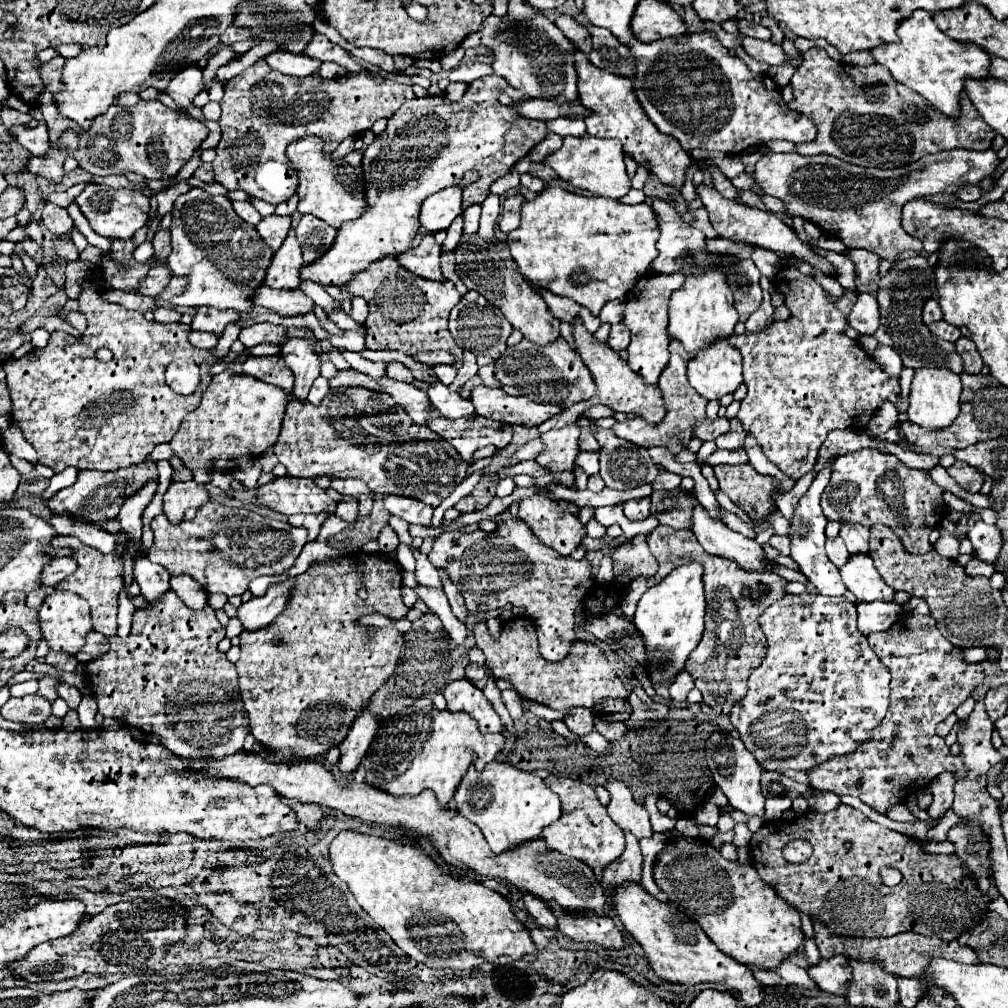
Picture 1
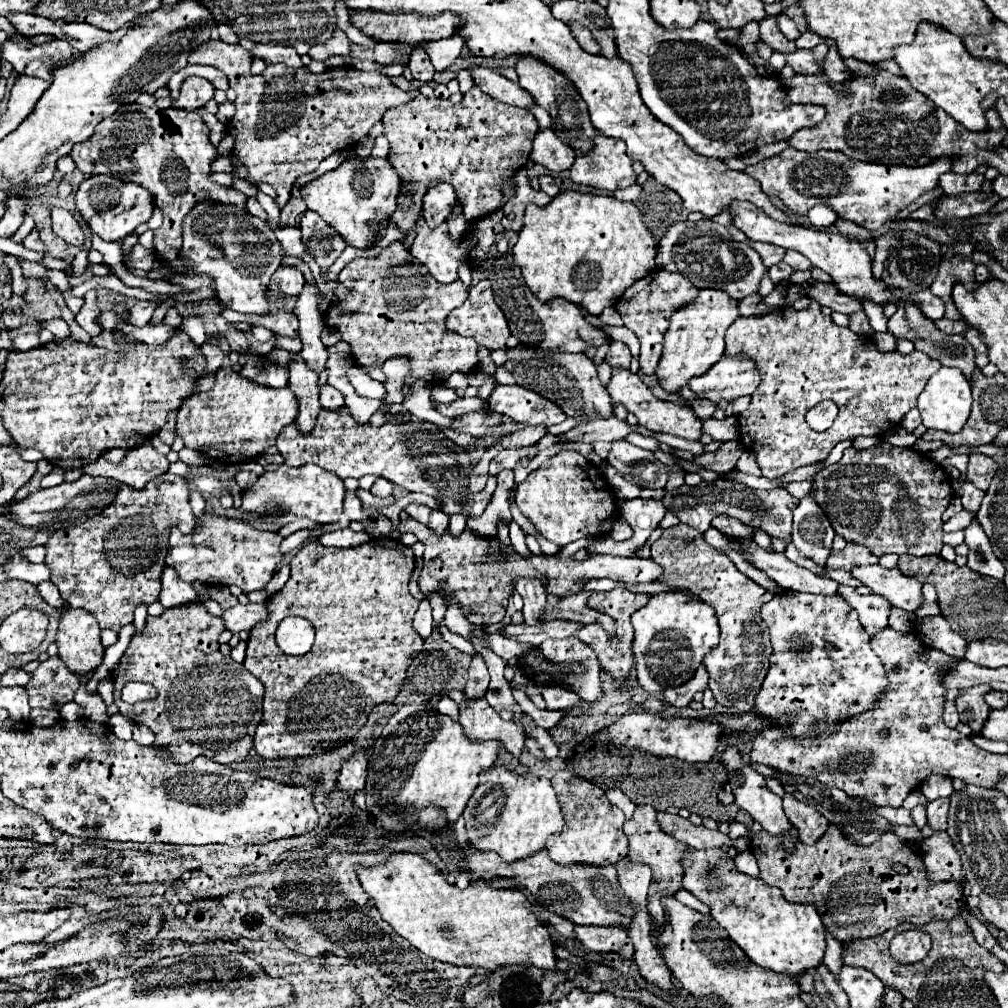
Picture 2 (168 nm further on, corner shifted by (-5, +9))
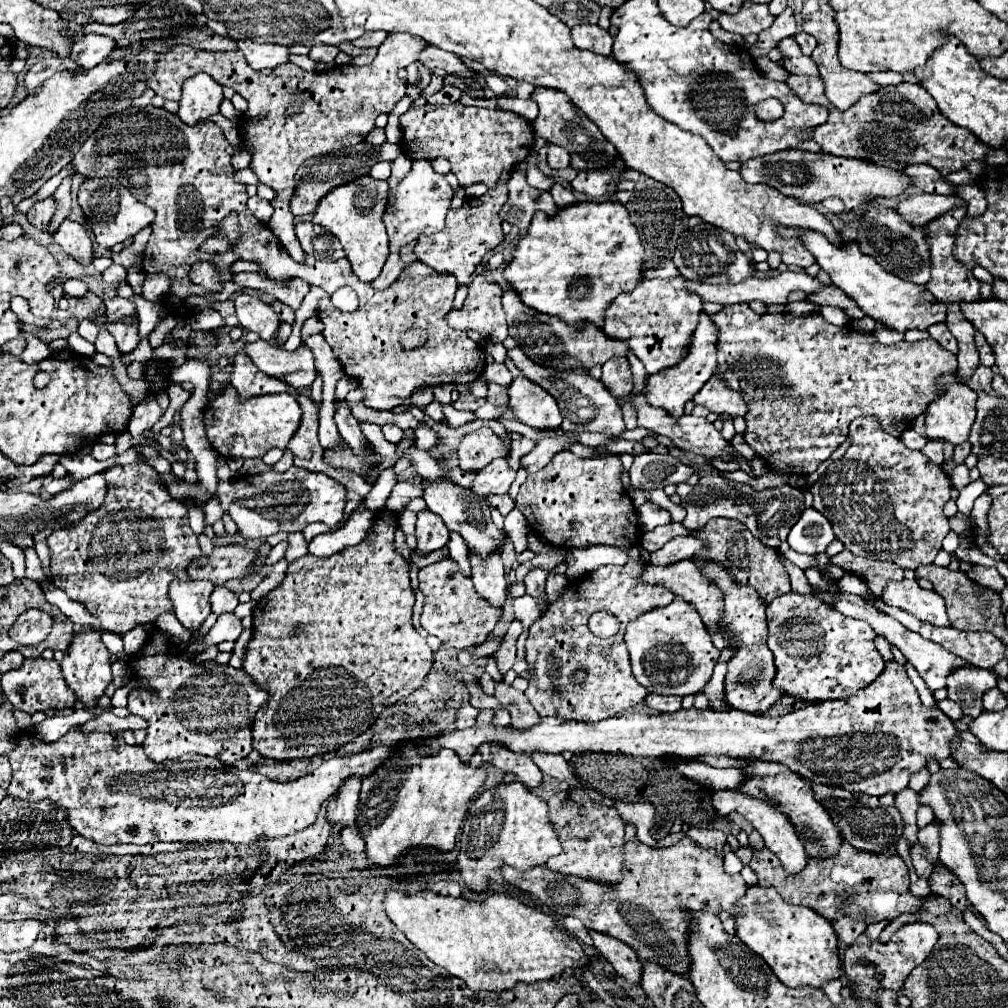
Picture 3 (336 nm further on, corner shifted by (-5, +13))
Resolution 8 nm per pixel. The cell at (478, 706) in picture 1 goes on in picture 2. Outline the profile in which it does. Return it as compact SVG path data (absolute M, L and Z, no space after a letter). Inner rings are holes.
M465 698L459 706L459 722L475 740L499 740L509 752L521 754L525 732L513 720L503 720L485 698Z

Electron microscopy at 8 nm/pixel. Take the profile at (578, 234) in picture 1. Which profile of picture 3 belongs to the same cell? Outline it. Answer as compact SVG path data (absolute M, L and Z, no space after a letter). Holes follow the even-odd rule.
M583 202L559 210L555 218L535 214L513 260L503 268L503 278L535 312L557 316L577 330L585 324L601 328L609 304L641 280L643 254L643 244L623 204Z

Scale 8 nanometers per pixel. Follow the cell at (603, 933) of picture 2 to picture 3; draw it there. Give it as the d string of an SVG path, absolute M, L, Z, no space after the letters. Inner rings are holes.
M591 932L591 938L595 942L595 948L611 962L611 966L619 976L623 976L629 984L641 982L643 966L635 958L635 952L629 946L623 946L623 942L615 938L607 938L607 934L599 934L599 932Z

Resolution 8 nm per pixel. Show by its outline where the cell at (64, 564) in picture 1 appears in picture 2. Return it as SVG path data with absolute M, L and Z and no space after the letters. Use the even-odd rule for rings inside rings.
M13 558L7 564L7 574L9 574L9 578L19 578L19 580L25 580L25 582L31 582L31 584L39 584L43 580L49 580L51 570L49 570L49 566L45 562L31 564L27 560Z

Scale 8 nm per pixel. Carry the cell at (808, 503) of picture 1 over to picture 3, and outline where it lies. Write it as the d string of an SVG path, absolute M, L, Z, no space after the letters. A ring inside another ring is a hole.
M813 508L803 512L803 518L791 528L787 542L793 550L805 554L821 554L835 540L829 520Z

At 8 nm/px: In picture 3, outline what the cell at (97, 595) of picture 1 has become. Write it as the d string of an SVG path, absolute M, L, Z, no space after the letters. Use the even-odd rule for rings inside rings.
M137 462L137 464L129 464L129 466L113 466L109 470L103 472L105 480L107 480L107 496L103 500L103 504L93 510L91 514L87 514L85 518L81 518L79 522L73 522L73 524L67 524L63 526L61 530L53 532L49 536L49 550L51 550L51 582L61 588L71 600L75 602L81 602L93 616L97 616L105 628L109 628L109 632L119 632L119 634L125 634L129 630L133 630L135 626L139 624L145 624L145 622L155 622L155 618L159 618L161 614L165 612L173 612L173 604L171 604L171 598L169 598L169 584L173 580L181 580L181 582L187 582L191 580L185 570L191 562L195 562L197 558L201 558L201 548L199 548L199 542L197 542L197 536L193 534L193 530L189 528L189 518L187 518L187 508L177 502L177 500L171 500L171 496L167 494L167 490L163 490L163 486L153 480L155 478L155 470L143 462Z

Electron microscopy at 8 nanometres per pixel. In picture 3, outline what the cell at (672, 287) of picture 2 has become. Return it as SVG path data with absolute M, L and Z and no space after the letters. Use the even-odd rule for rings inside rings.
M645 278L631 294L621 294L615 302L605 310L605 336L613 340L625 340L635 356L643 362L647 374L657 374L667 366L677 366L689 346L693 332L699 324L701 302L695 294L687 294L683 290L683 278Z

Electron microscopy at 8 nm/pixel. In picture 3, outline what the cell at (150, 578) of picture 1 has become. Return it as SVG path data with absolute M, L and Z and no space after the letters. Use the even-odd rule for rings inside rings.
M175 580L171 584L169 594L175 606L175 616L187 630L197 630L211 614L209 596L213 588L215 586L205 580L189 580L189 582Z

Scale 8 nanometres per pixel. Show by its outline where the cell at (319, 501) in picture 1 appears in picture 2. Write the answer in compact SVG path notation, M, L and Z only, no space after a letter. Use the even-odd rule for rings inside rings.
M283 464L275 472L265 472L251 488L243 490L241 508L245 512L255 512L259 516L277 516L277 528L295 522L303 516L321 524L331 524L337 522L343 514L343 496L345 488L341 478L323 470L321 466L307 464L293 468Z

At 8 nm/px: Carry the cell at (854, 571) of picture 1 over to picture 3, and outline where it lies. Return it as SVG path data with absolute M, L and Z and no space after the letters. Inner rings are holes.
M903 580L903 582L891 582L887 586L883 600L889 606L897 606L919 620L931 622L935 626L951 626L945 614L943 598L935 590L923 590L917 580Z

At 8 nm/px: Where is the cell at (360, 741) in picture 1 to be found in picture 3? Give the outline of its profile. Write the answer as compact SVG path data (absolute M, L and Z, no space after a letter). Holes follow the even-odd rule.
M351 778L351 782L347 782L347 786L343 786L343 790L339 790L339 794L335 794L335 798L331 798L331 802L327 806L329 826L335 826L335 824L339 824L339 828L355 826L359 790L361 790L359 778Z

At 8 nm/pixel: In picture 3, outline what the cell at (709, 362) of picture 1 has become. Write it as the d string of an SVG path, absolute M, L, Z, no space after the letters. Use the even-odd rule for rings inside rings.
M713 376L695 394L693 402L705 406L709 412L715 412L719 416L727 416L731 420L747 414L747 406L743 402L743 398L739 398L739 394L735 394L733 390L727 390L727 386L723 386L723 382L719 382L717 376Z

